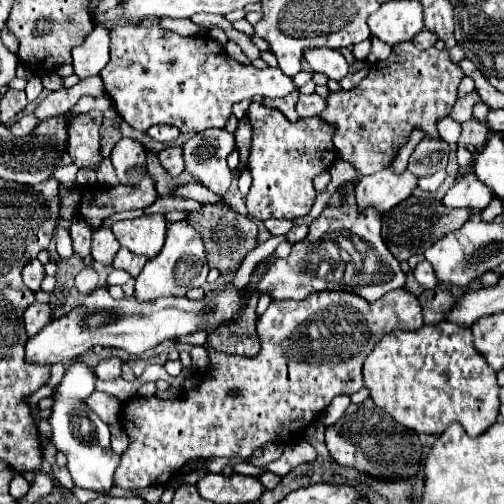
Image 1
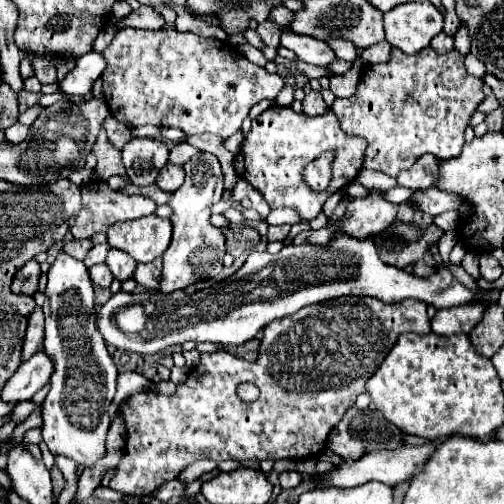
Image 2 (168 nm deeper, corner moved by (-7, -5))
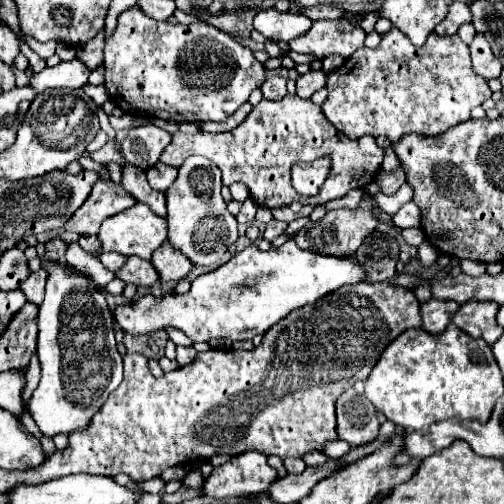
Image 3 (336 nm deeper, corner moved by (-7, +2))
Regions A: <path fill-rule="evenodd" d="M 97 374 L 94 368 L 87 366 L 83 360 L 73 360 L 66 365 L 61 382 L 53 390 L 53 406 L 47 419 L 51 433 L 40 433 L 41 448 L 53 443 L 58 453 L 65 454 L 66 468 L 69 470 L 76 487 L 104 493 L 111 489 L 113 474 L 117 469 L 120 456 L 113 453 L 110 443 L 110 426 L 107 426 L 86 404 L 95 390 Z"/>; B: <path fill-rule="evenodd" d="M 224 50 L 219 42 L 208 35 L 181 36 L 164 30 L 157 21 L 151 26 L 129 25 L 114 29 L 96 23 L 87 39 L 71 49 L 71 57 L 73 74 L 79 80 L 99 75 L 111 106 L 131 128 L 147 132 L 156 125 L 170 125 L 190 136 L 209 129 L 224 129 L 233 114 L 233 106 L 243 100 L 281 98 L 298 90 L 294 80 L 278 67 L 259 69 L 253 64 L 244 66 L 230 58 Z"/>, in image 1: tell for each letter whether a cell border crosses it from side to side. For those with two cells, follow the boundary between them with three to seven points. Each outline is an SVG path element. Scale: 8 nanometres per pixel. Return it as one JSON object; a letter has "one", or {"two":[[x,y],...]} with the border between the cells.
{"A":"one","B":{"two":[[110,29],[108,34],[109,58],[99,74]]}}

